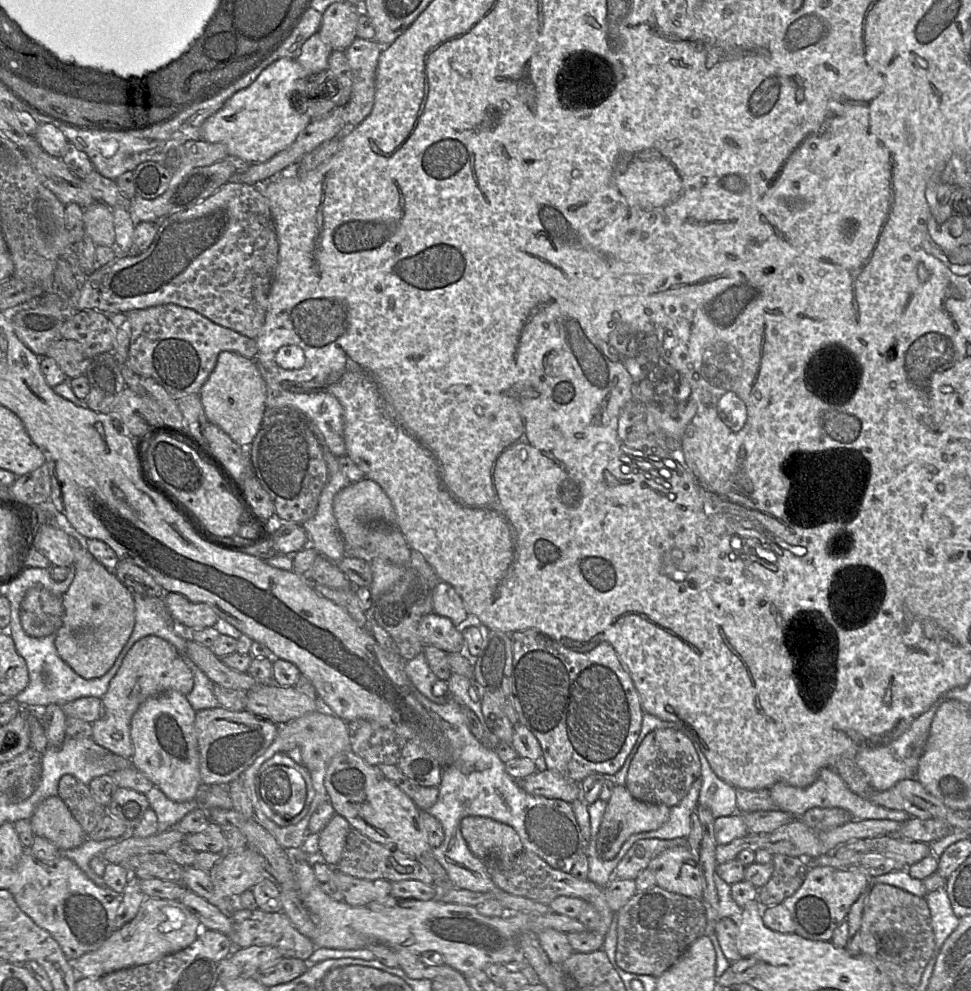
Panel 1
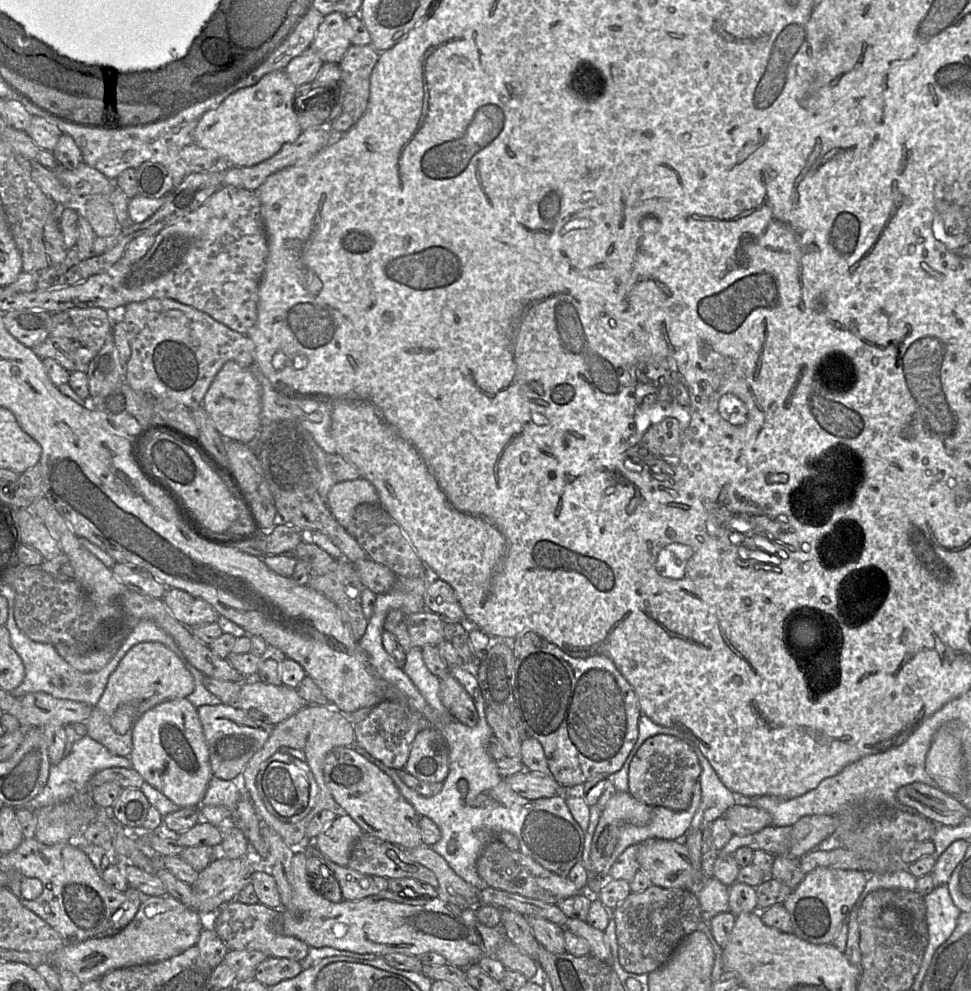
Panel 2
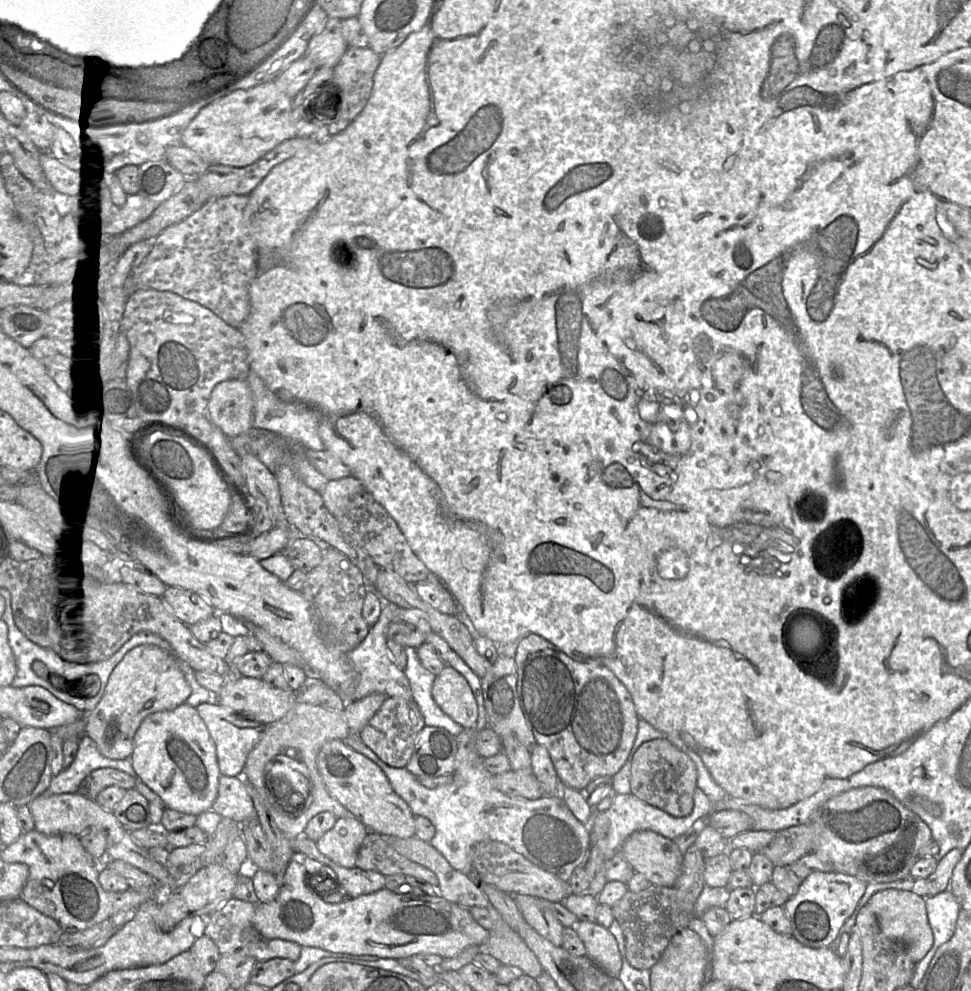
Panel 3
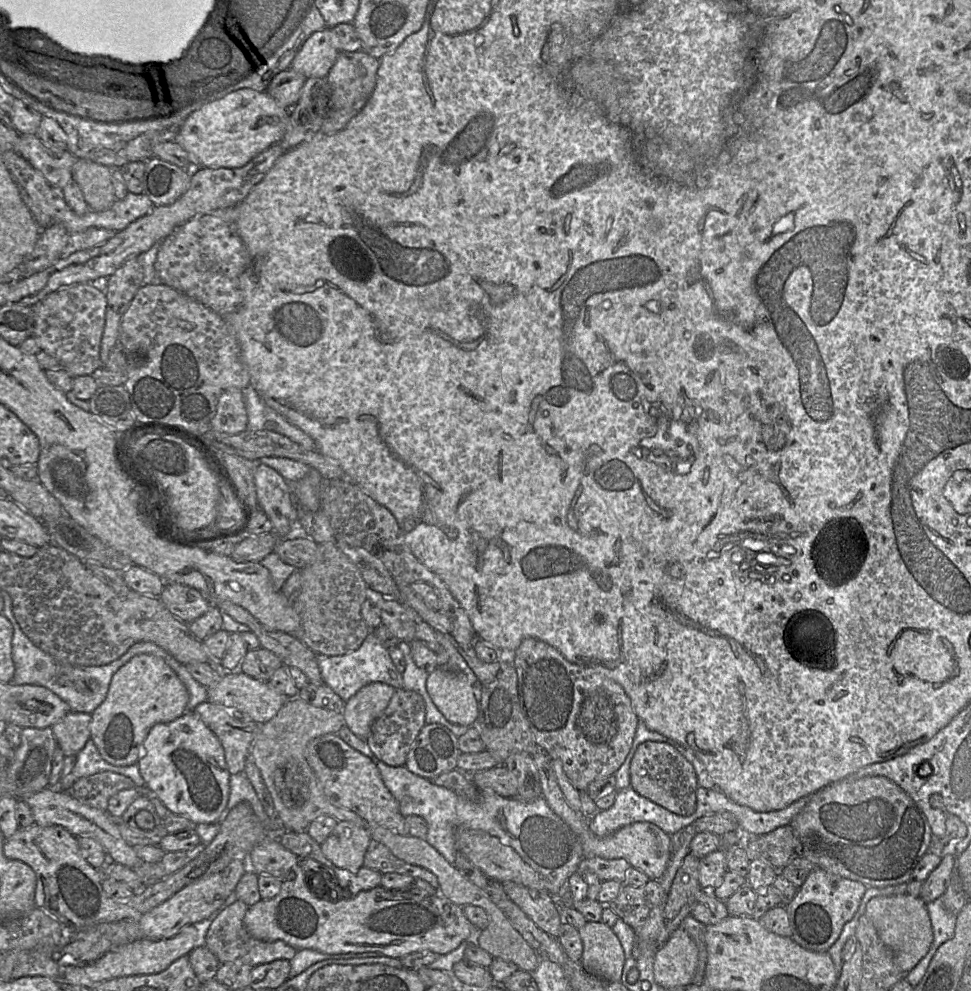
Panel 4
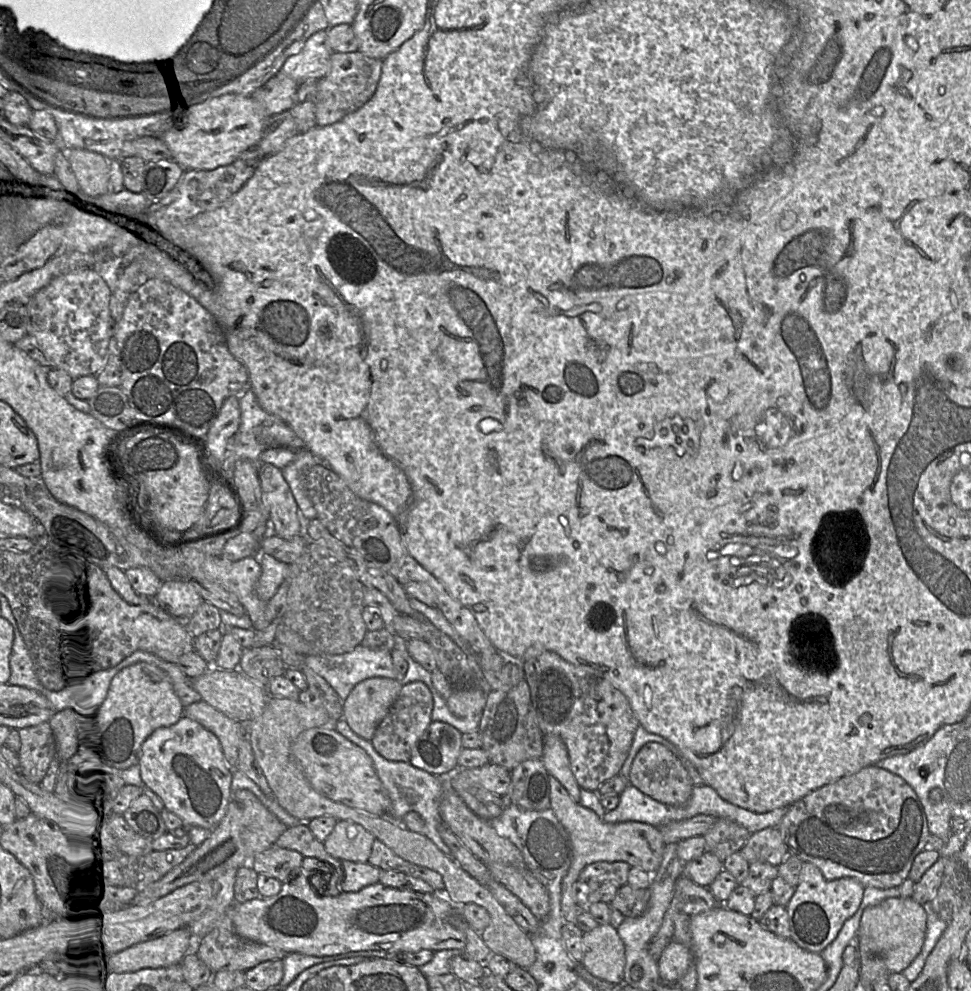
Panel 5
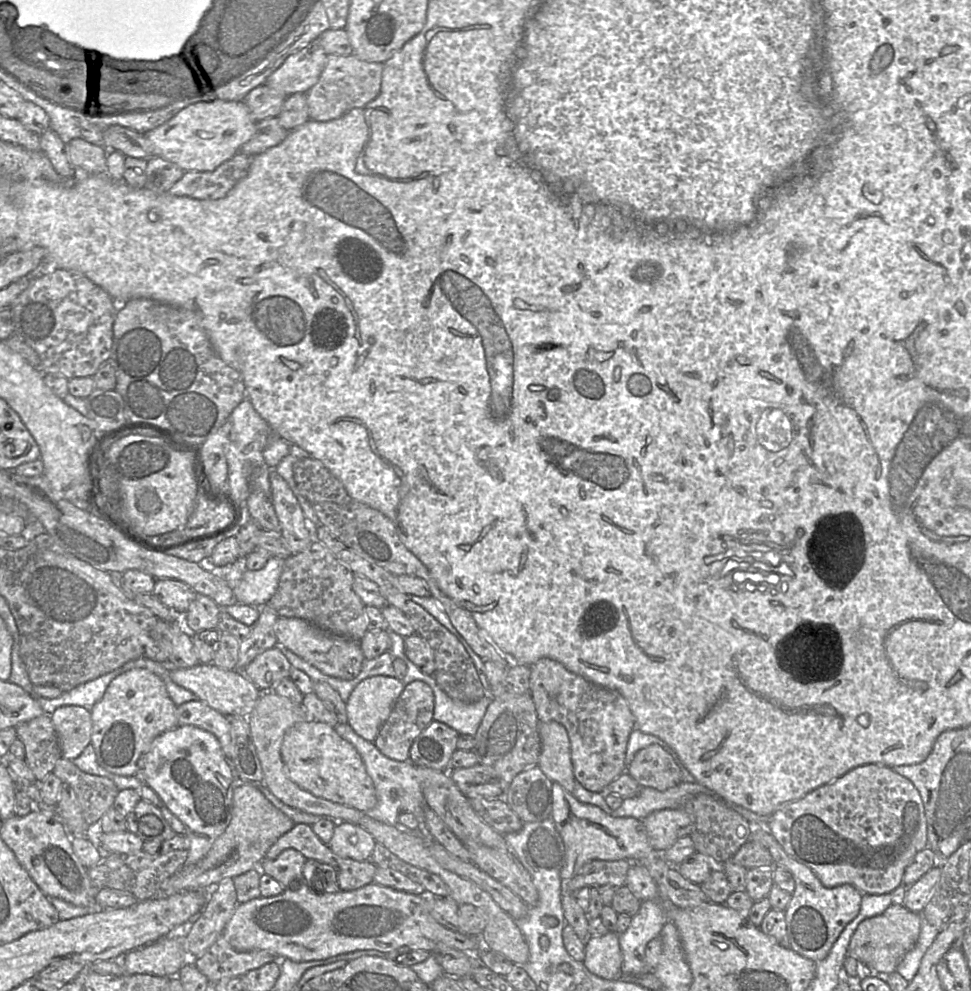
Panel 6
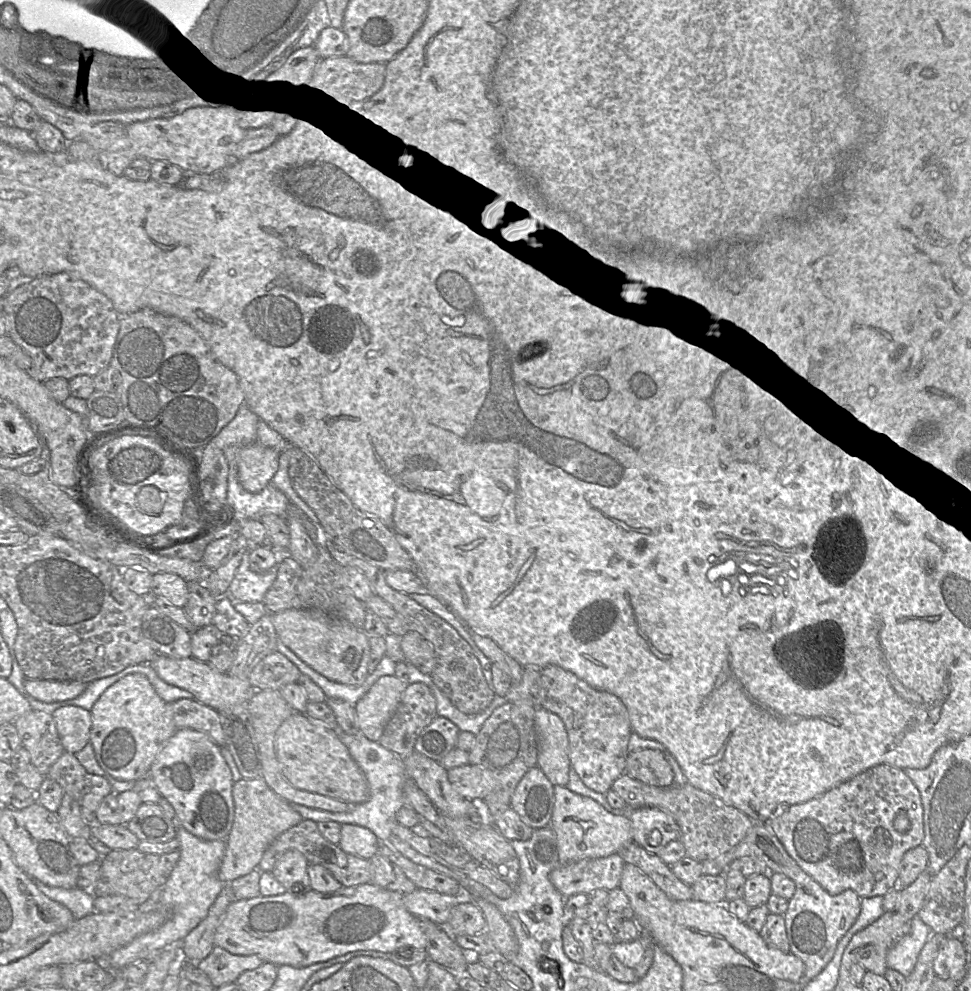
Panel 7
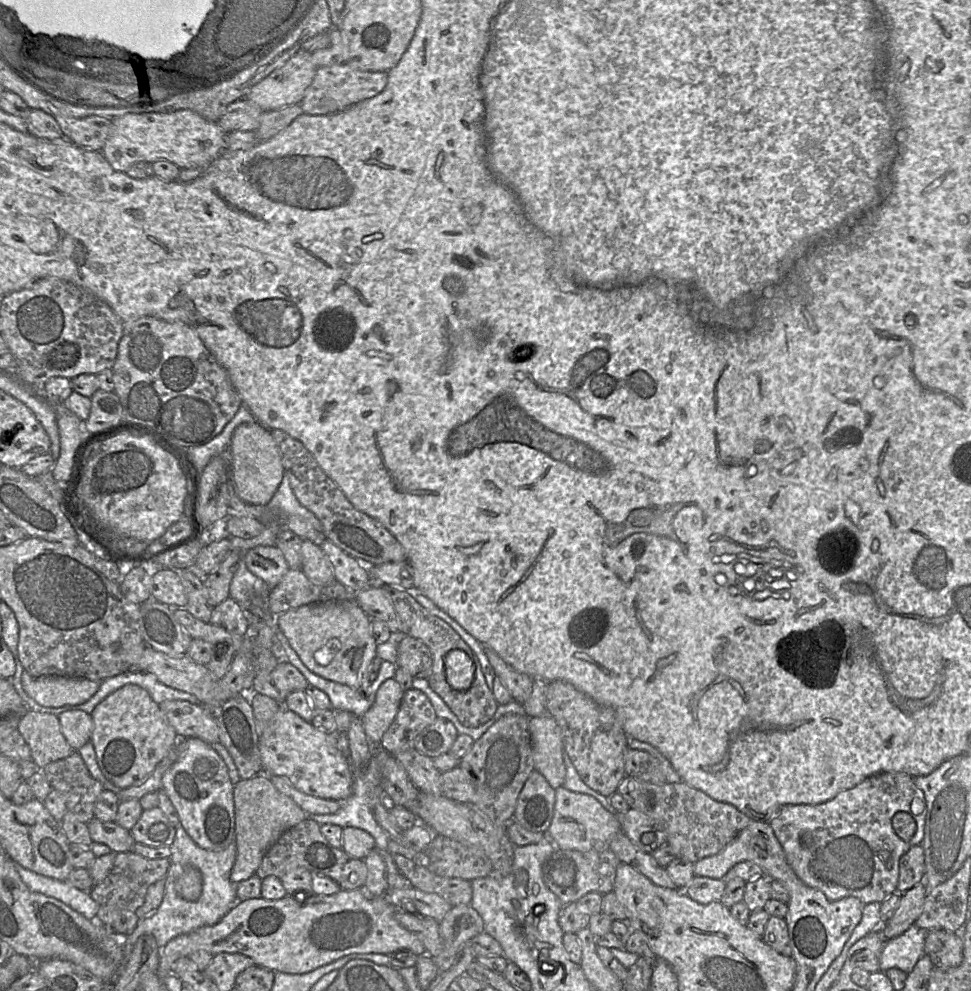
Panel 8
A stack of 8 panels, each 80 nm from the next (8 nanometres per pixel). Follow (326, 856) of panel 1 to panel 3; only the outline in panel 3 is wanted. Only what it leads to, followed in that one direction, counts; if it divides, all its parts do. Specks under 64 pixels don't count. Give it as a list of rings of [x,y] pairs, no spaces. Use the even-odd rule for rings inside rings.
[[[356,817],[337,818],[334,826],[317,842],[318,850],[334,863],[355,868],[360,846],[370,831]],[[341,829],[346,829],[345,835]]]

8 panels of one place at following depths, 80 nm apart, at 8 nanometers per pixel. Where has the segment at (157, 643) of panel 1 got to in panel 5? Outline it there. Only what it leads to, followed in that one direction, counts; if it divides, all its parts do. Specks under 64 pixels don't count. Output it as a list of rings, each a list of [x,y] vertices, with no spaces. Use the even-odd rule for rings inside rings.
[[[139,662],[118,672],[103,702],[92,713],[92,743],[106,765],[129,769],[138,764],[142,744],[160,727],[177,723],[184,707],[174,691],[172,680],[159,667]]]

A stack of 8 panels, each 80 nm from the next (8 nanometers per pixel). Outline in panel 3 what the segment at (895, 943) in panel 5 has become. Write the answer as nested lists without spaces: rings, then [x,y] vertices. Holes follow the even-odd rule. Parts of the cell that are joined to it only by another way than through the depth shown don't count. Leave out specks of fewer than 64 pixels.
[[[887,889],[875,893],[866,904],[876,915],[883,934],[902,943],[915,964],[924,958],[934,941],[925,902],[926,898],[914,894],[912,891]]]

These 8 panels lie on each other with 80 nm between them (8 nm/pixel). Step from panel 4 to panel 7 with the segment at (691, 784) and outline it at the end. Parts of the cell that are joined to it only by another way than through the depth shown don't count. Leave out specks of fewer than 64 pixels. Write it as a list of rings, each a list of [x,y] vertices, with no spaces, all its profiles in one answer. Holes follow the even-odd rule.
[[[647,748],[629,752],[625,773],[651,786],[670,786],[674,782],[674,773],[669,762],[657,749]]]

